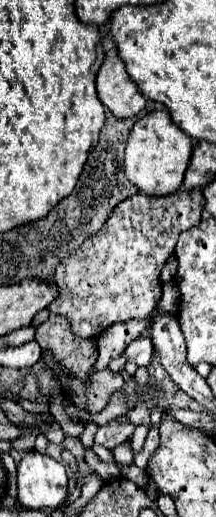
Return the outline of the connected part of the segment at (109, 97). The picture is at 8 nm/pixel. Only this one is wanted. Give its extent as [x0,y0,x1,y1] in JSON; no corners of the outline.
[97,49,145,119]

